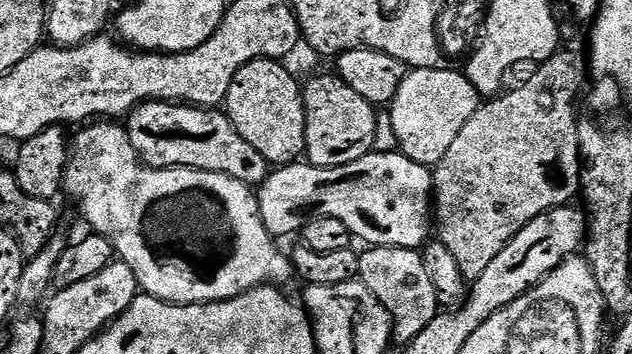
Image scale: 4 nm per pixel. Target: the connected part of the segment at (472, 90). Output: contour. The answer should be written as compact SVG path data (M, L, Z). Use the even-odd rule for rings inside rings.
M424 70L409 71L390 104L389 116L401 155L417 167L430 170L443 161L462 132L462 128L479 113L479 89L467 75L440 76Z

